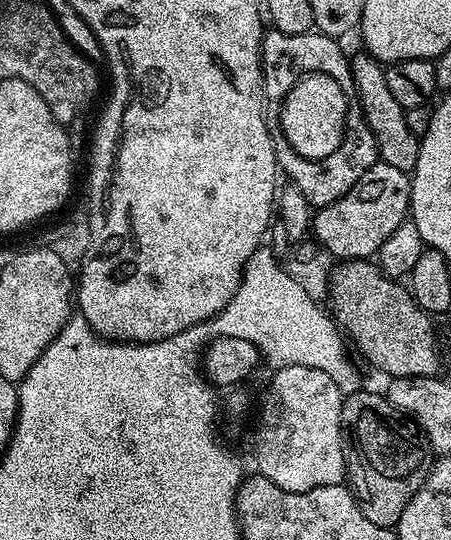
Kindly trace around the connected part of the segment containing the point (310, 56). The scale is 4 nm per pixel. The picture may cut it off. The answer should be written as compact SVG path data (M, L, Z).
M267 30L263 33L261 45L261 67L263 70L263 91L268 97L276 96L282 98L294 84L304 75L310 72L320 72L327 74L330 78L336 79L345 90L354 89L355 83L351 77L351 61L348 53L343 53L343 48L338 39L333 36L326 36L320 30L312 30L305 34L285 34L274 30Z

